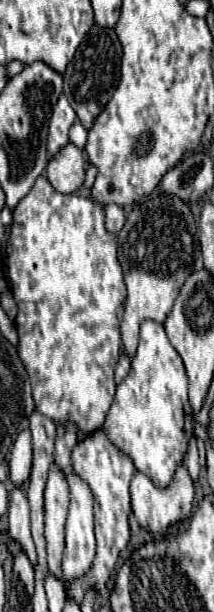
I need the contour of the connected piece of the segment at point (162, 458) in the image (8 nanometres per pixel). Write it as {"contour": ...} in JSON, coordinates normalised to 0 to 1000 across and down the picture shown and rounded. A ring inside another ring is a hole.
{"contour":[[[682,523],[654,536],[654,562],[617,585],[617,601],[542,631],[542,647],[477,703],[533,719],[533,729],[570,732],[570,739],[626,752],[636,768],[682,775],[729,797],[776,797],[794,791],[879,729],[879,703],[860,703],[860,663],[879,650],[869,627],[879,618],[850,585],[804,569],[766,536]]]}

